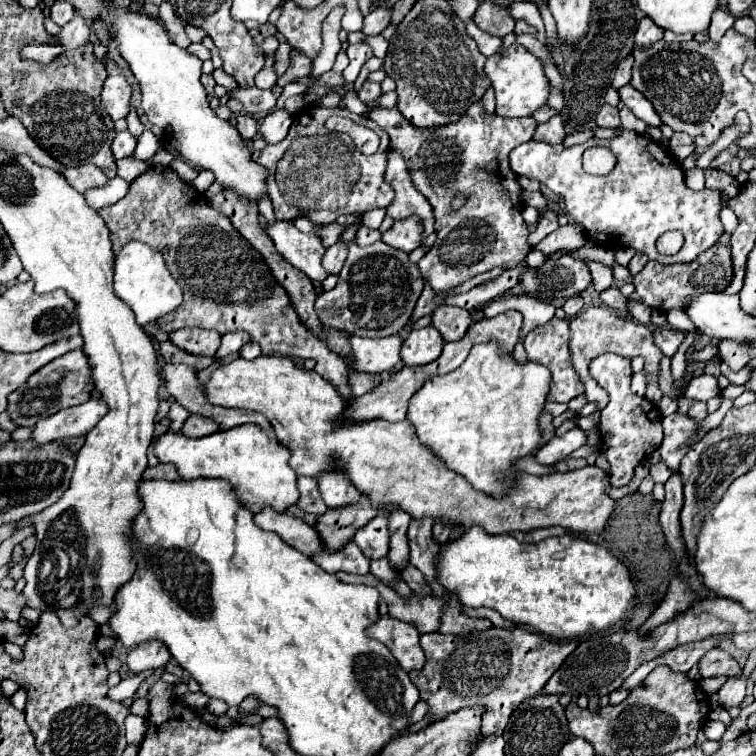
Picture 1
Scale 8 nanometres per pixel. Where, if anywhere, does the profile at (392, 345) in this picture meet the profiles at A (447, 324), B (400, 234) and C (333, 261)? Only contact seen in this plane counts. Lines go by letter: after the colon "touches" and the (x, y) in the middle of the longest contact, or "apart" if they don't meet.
A: apart
B: apart
C: apart

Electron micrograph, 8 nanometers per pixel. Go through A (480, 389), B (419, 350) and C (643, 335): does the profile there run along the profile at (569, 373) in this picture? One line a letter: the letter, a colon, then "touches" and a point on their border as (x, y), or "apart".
A: touches (549, 374)
B: apart
C: touches (571, 358)

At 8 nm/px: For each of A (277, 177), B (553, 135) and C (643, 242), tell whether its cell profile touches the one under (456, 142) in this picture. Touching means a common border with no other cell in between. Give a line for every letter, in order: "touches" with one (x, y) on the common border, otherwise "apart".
A: touches (381, 128)
B: touches (534, 131)
C: touches (510, 152)

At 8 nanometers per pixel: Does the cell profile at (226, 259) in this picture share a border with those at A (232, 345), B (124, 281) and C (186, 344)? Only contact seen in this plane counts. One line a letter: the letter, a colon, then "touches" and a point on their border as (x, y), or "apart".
A: touches (239, 330)
B: touches (166, 268)
C: touches (199, 327)

